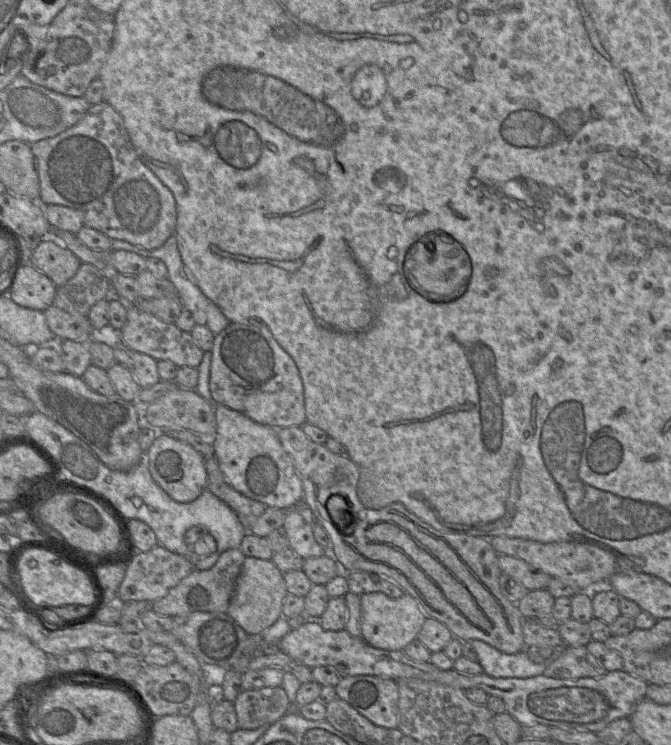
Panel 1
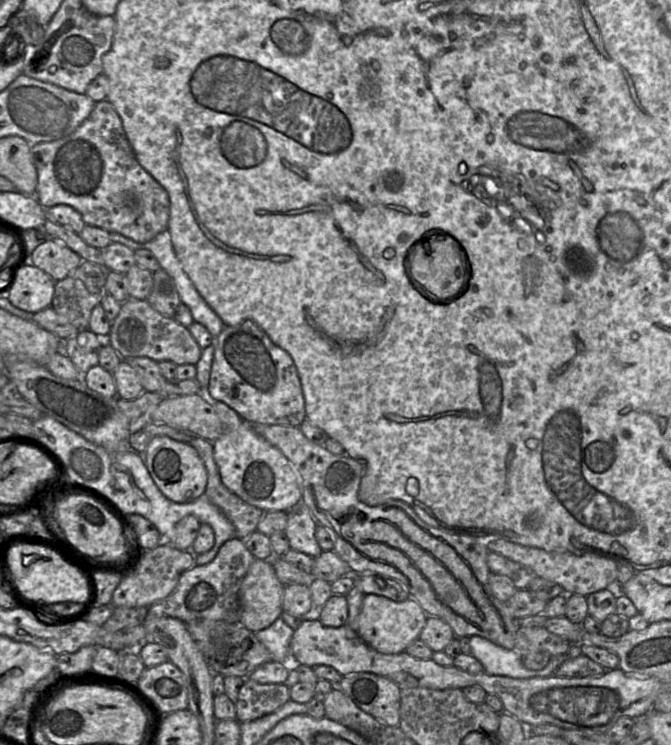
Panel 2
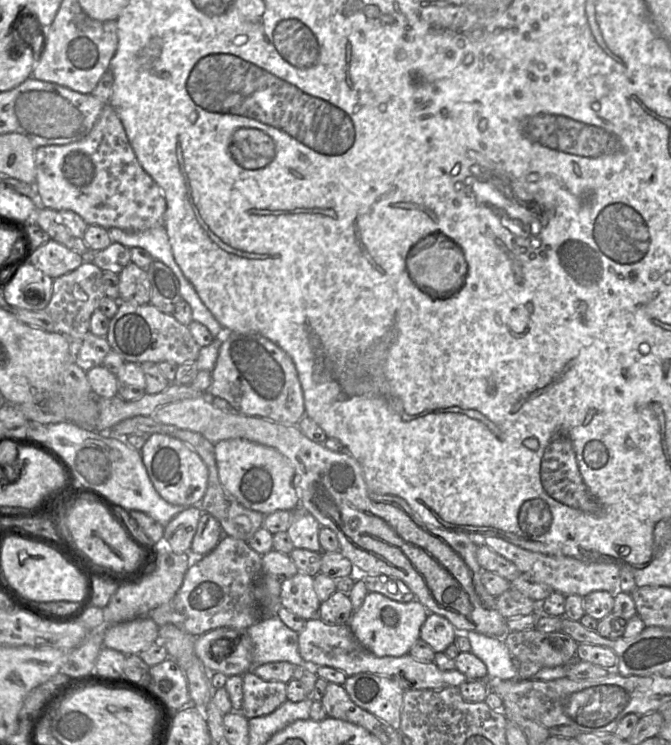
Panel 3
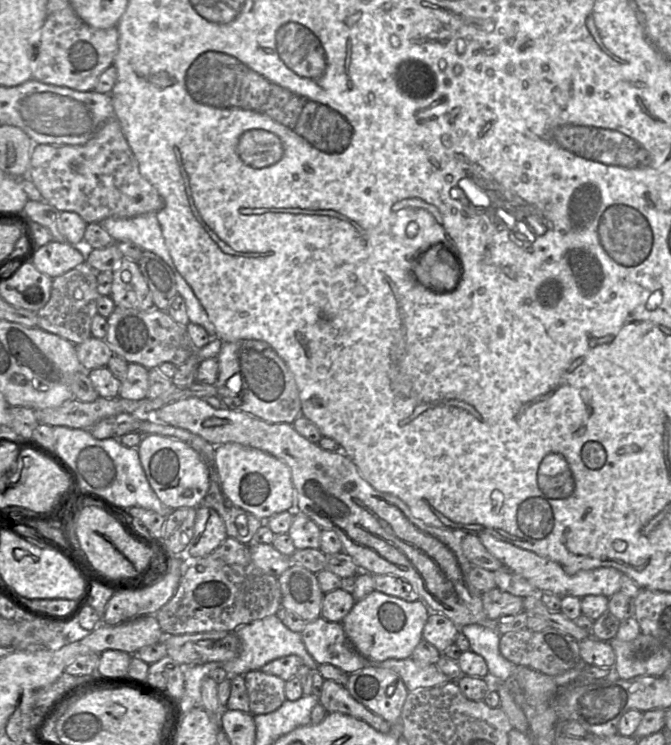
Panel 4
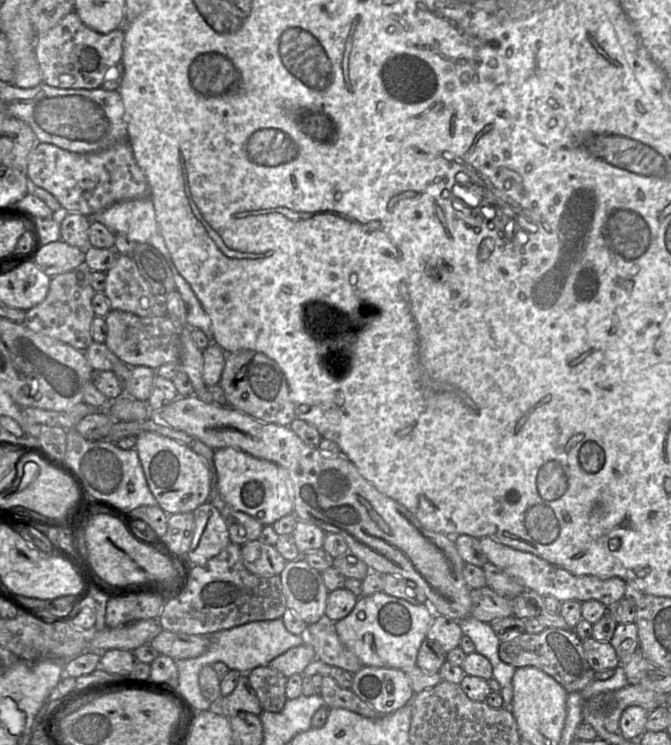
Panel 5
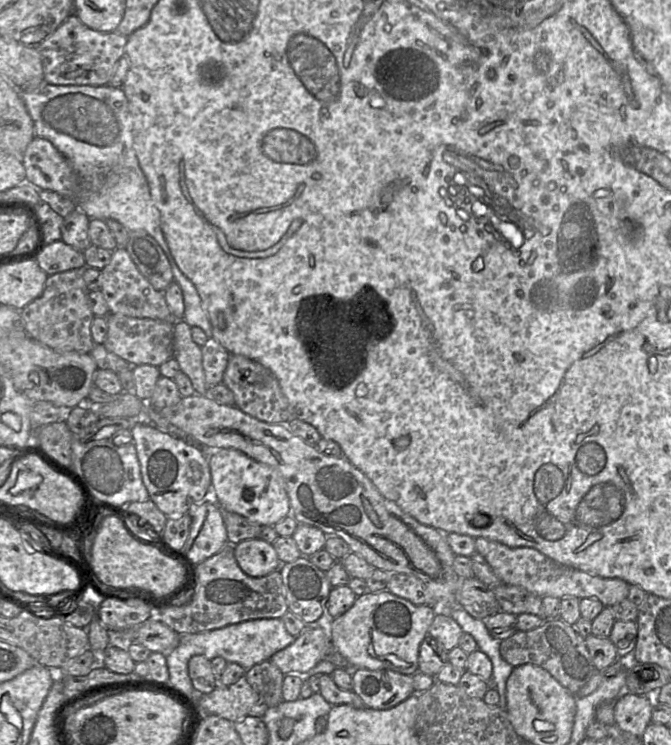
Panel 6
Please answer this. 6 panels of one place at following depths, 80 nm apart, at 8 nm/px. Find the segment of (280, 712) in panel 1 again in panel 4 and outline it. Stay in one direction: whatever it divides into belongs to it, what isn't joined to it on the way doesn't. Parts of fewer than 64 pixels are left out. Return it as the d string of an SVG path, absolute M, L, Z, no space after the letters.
M252 670L244 675L244 679L252 715L271 713L286 700L286 681L278 676Z

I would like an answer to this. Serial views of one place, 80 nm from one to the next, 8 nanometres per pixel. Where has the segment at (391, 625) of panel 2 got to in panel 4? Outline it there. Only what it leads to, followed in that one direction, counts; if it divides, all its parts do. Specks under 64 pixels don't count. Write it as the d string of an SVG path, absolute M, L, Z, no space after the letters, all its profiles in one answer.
M374 590L365 598L355 602L351 611L340 623L355 649L372 662L379 663L387 659L411 657L415 647L423 639L423 628L430 613L422 600L407 602Z

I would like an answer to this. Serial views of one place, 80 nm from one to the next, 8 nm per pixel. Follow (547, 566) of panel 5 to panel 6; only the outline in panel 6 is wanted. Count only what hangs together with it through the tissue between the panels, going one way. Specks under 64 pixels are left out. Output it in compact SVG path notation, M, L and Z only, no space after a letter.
M478 537L476 553L482 556L498 579L508 585L522 587L541 597L562 599L574 596L578 599L597 598L604 607L612 606L627 598L630 585L620 578L604 578L563 565L530 547L510 548L497 541Z

